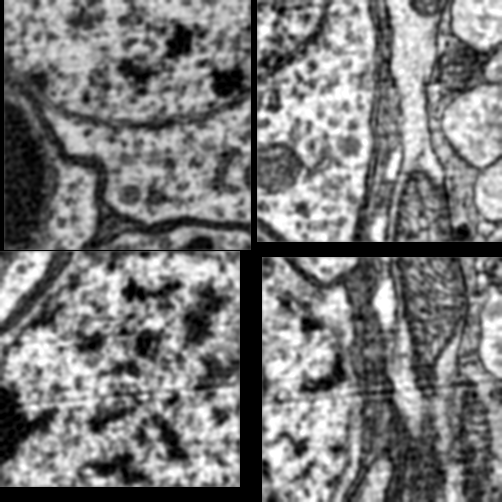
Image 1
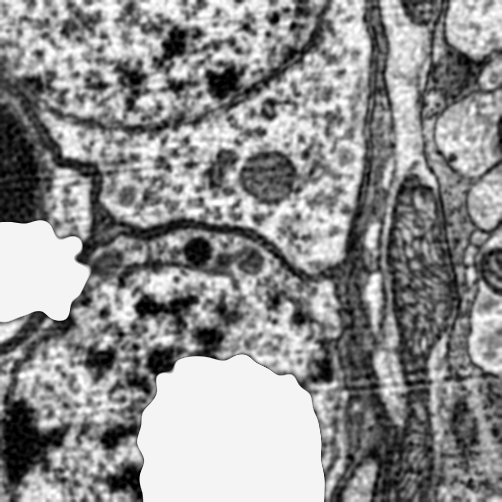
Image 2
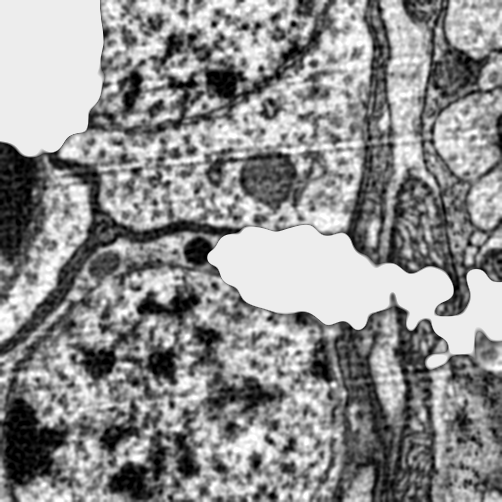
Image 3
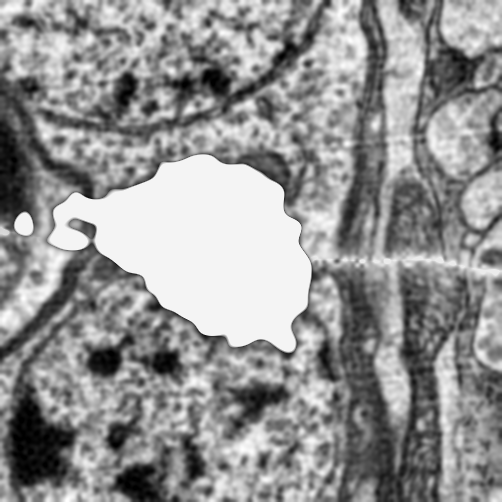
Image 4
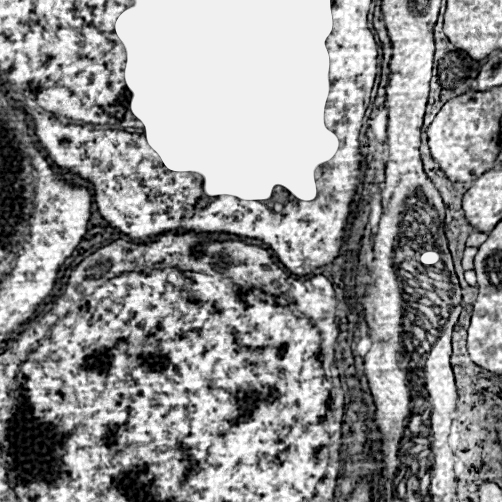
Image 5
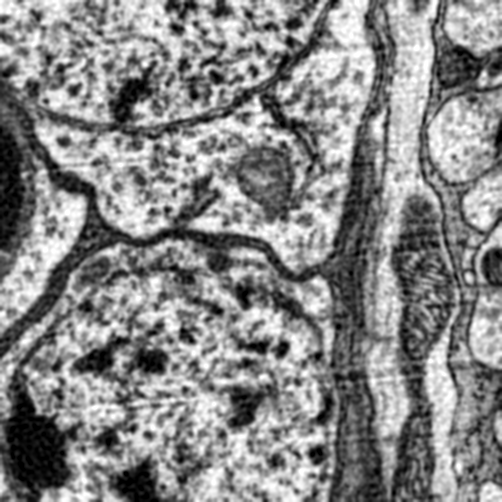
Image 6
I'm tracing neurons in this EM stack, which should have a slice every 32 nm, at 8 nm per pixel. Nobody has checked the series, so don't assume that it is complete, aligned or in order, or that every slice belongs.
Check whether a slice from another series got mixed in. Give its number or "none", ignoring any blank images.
none

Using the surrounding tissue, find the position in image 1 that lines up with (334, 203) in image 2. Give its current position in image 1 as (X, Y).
(340, 194)

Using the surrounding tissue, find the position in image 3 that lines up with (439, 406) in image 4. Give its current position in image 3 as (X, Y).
(433, 406)

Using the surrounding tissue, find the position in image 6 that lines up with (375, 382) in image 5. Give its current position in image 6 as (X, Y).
(375, 382)

